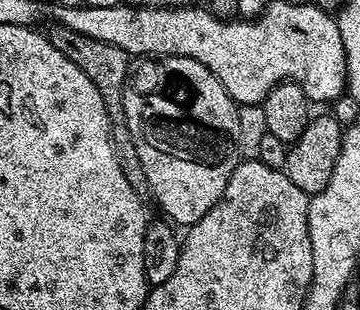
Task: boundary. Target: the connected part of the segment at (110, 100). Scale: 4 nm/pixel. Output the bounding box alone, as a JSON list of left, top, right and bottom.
[48,25,150,197]

